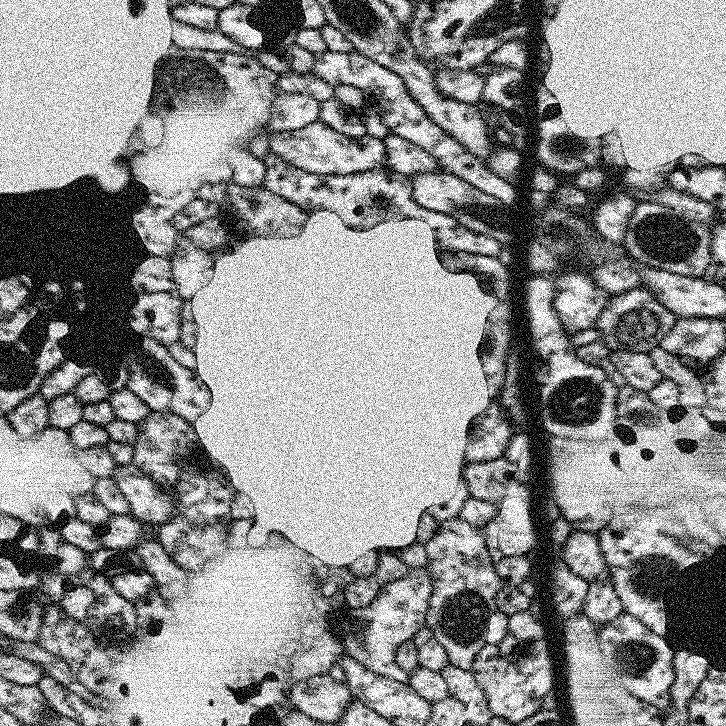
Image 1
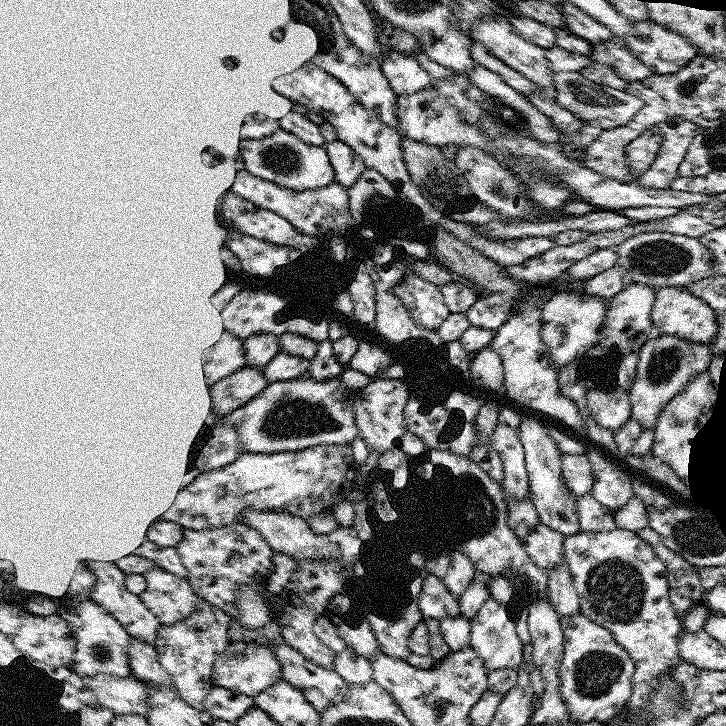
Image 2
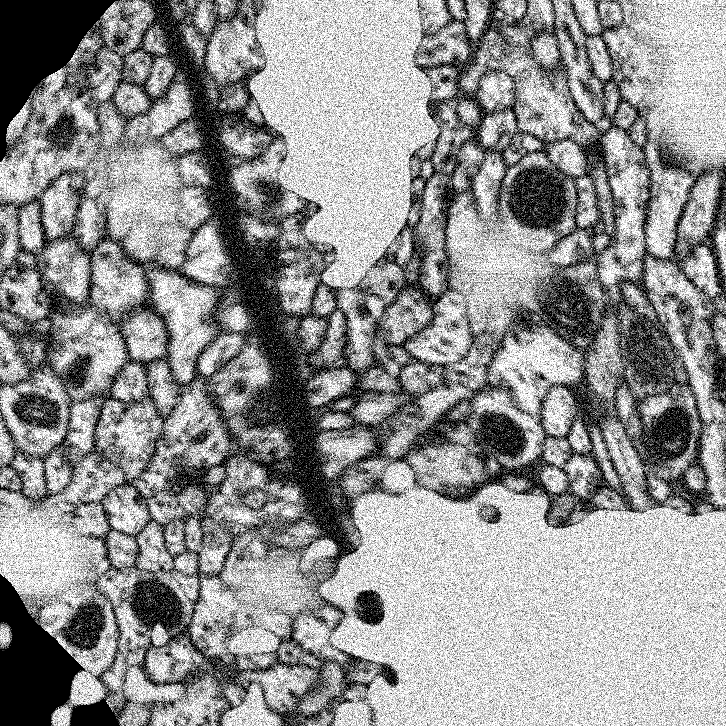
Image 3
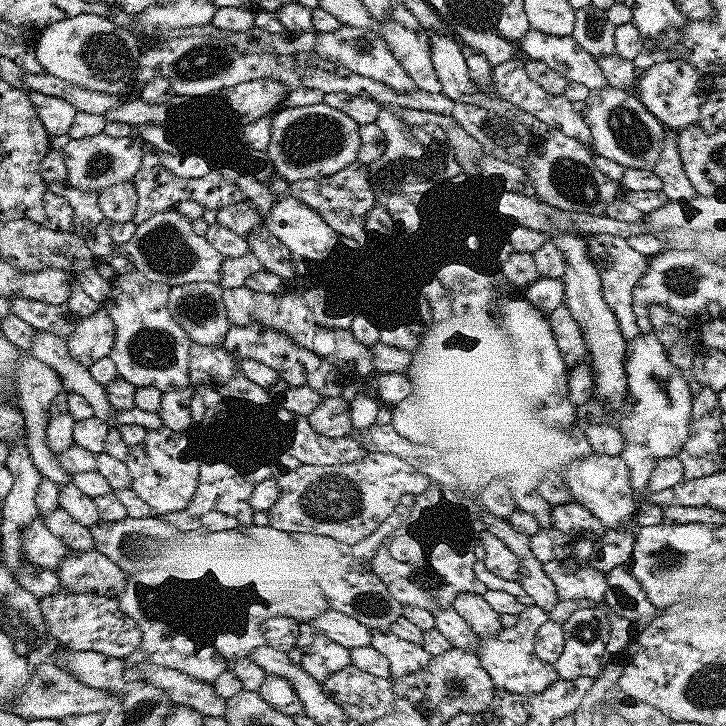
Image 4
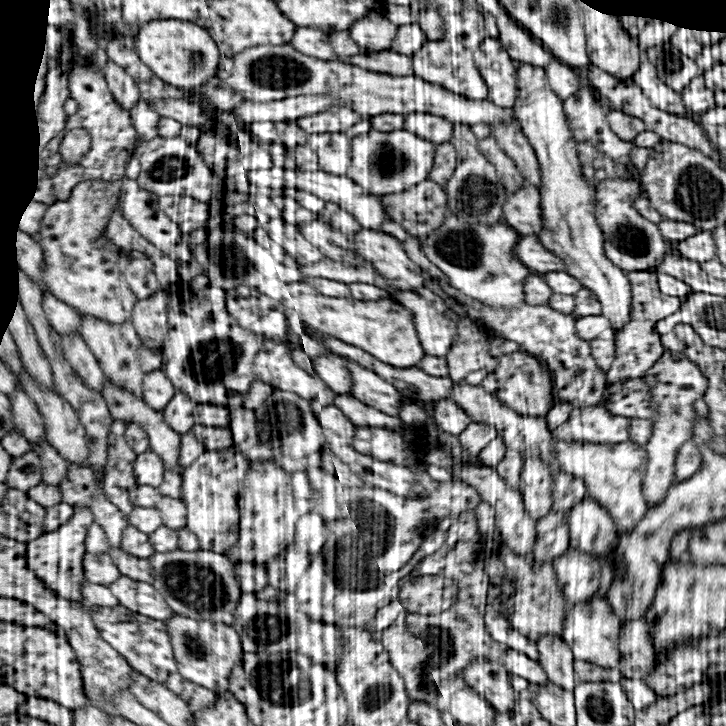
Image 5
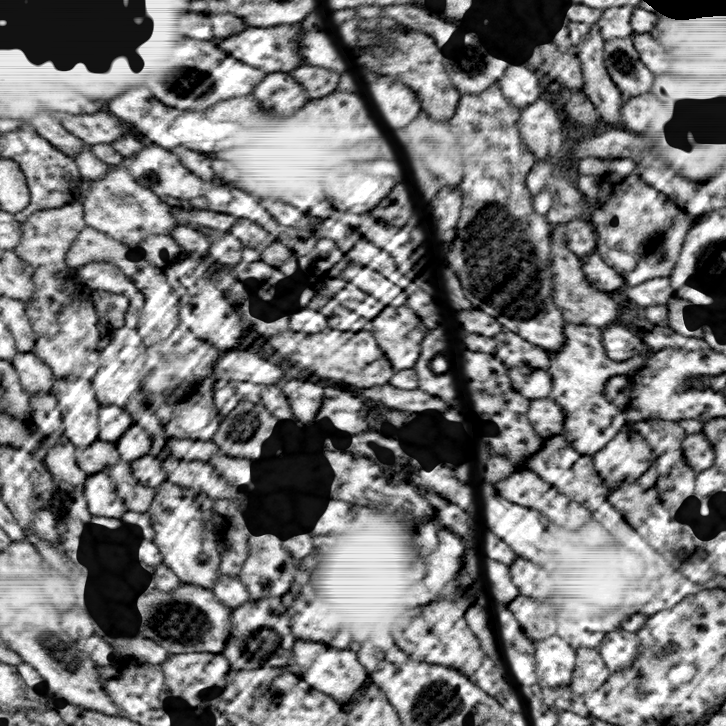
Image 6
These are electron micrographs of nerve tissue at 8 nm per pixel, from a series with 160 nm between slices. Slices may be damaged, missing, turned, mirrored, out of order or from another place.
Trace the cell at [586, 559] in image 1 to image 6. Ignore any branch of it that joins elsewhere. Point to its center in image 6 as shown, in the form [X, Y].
[531, 580]

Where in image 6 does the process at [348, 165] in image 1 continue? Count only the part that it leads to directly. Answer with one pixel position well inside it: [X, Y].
[356, 189]

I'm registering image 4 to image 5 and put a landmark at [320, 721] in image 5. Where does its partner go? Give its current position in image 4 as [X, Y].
[318, 614]

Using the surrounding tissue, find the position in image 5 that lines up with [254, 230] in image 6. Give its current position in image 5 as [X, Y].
[281, 188]

